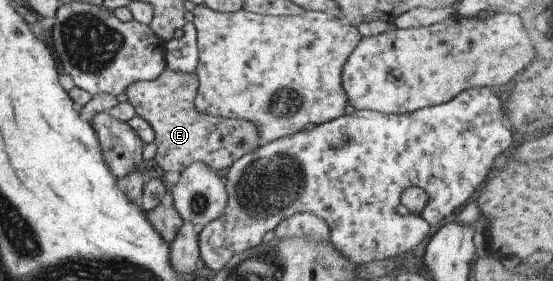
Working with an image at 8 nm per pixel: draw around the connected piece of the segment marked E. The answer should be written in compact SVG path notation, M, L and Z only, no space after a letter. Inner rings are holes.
M165 68L152 81L131 83L125 90L126 101L154 130L156 153L154 160L163 172L181 172L192 162L202 162L210 169L225 170L240 156L256 149L260 144L257 130L241 119L199 114L194 107L198 80L195 74L176 73Z

